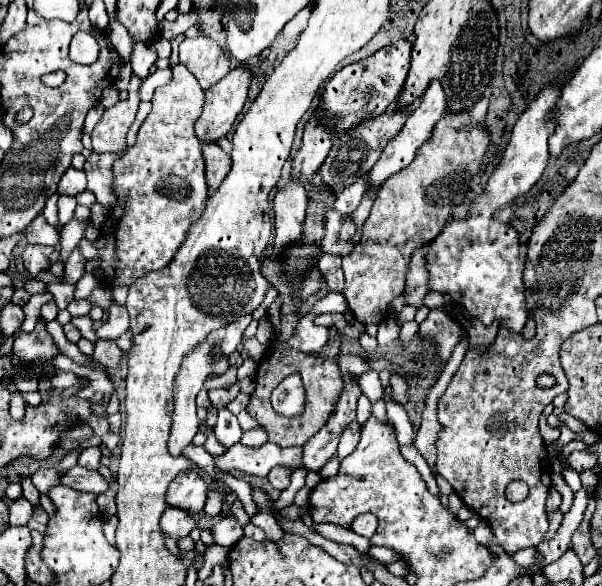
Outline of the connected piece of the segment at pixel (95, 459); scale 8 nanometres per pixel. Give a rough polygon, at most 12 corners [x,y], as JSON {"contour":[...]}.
{"contour":[[100,448],[82,450],[78,464],[90,470],[98,470]]}

